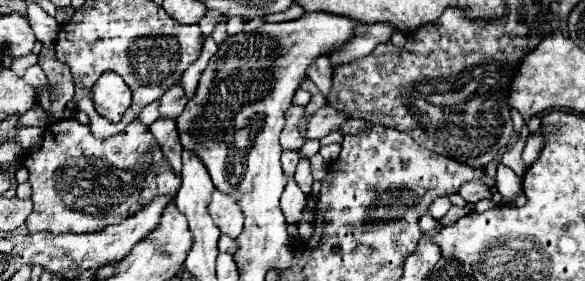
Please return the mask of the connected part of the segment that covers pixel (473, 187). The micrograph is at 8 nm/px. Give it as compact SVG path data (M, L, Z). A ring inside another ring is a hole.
M469 181L469 183L463 183L463 187L459 189L459 195L467 201L467 203L477 203L479 199L483 197L491 197L489 193L489 187L485 187L481 181Z

